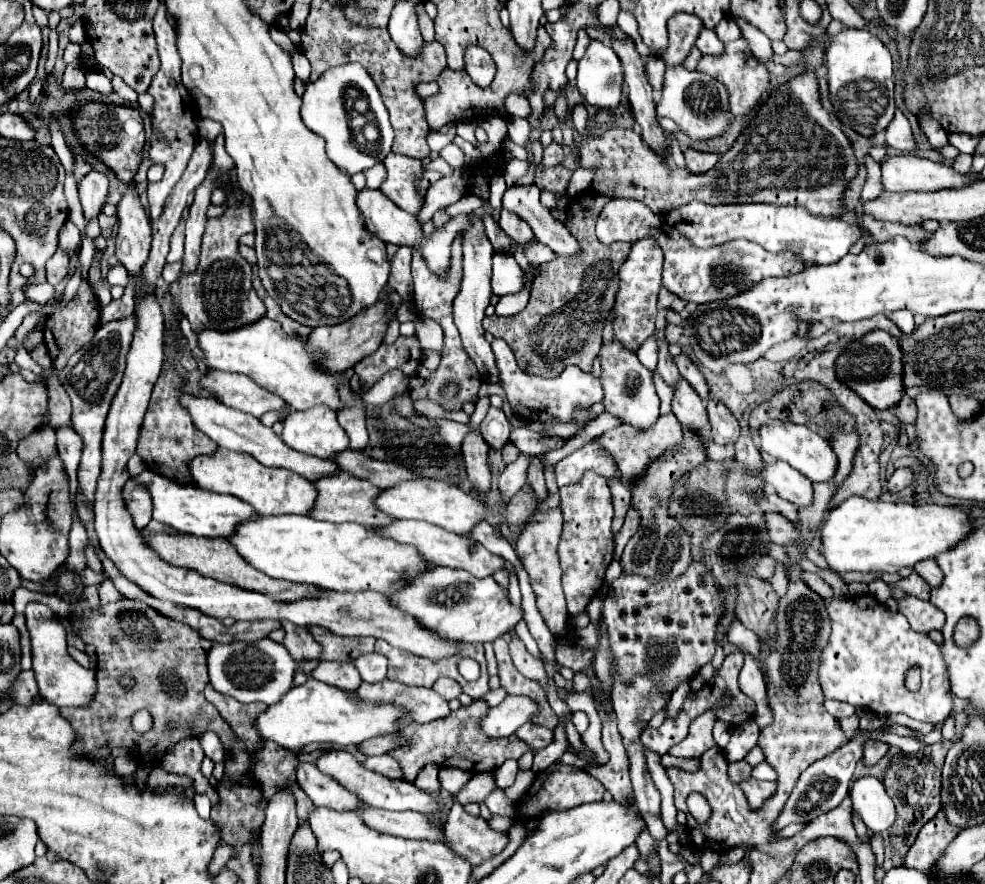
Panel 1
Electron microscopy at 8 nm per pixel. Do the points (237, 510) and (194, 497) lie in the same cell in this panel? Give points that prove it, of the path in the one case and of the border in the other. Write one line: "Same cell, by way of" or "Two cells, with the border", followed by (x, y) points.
Same cell, by way of (216, 508)

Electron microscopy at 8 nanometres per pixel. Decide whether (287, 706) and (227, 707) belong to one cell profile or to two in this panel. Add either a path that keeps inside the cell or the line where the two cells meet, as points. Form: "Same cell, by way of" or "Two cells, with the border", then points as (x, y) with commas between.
Two cells, with the border (261, 740), (260, 734), (254, 729), (253, 722), (262, 711), (267, 709), (267, 706)

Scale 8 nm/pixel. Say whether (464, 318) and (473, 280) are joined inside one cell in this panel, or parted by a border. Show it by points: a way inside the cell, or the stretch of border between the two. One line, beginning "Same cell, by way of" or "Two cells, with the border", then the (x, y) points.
Same cell, by way of (469, 299)

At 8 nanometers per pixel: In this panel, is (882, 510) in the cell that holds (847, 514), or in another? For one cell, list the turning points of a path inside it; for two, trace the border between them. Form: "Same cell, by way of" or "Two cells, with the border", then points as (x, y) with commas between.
Same cell, by way of (867, 513)

